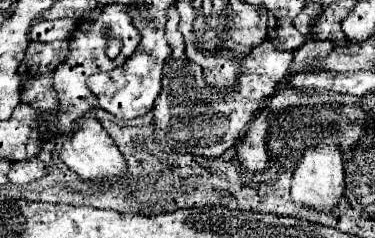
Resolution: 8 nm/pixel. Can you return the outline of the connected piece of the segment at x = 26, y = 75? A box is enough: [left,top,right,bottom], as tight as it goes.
[20,39,68,113]

